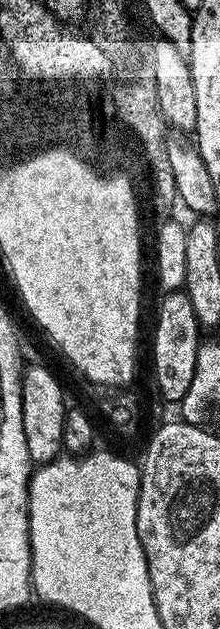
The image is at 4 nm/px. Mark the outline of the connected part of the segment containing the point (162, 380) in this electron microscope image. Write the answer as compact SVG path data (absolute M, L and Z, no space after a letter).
M169 292L157 306L157 327L153 330L153 374L157 377L157 386L167 401L180 403L191 388L197 363L197 347L203 338L203 328L197 323L195 308L183 292Z

